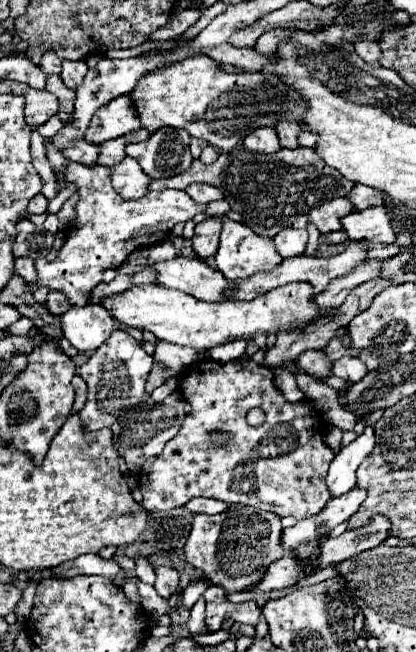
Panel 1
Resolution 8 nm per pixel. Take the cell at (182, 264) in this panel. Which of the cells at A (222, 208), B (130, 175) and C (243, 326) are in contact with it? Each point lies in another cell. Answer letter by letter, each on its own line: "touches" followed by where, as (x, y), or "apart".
A: apart
B: apart
C: touches (191, 294)

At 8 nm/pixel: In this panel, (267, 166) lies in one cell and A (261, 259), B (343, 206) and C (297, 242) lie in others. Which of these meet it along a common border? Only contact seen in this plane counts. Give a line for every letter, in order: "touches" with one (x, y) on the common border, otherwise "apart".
A: touches (256, 232)
B: touches (327, 202)
C: touches (280, 230)

